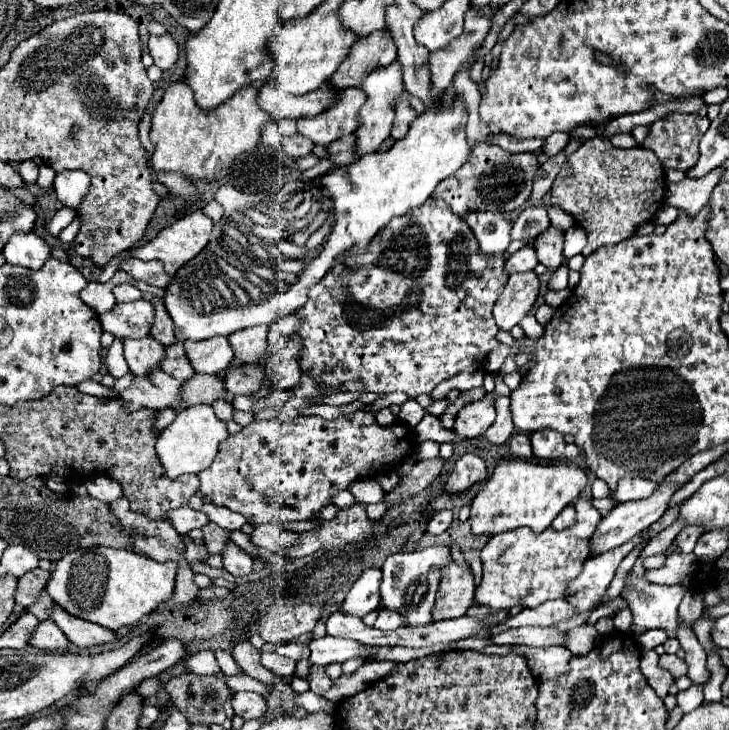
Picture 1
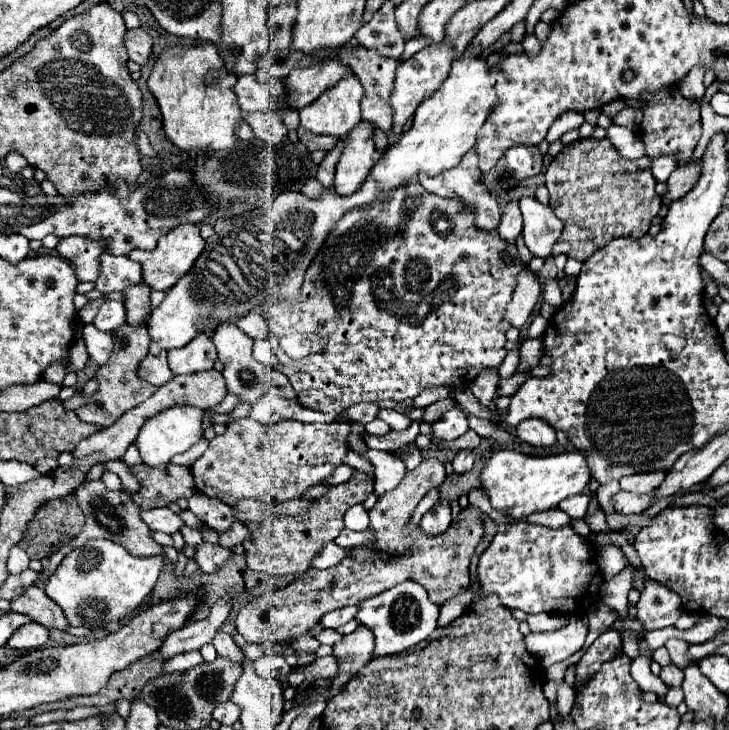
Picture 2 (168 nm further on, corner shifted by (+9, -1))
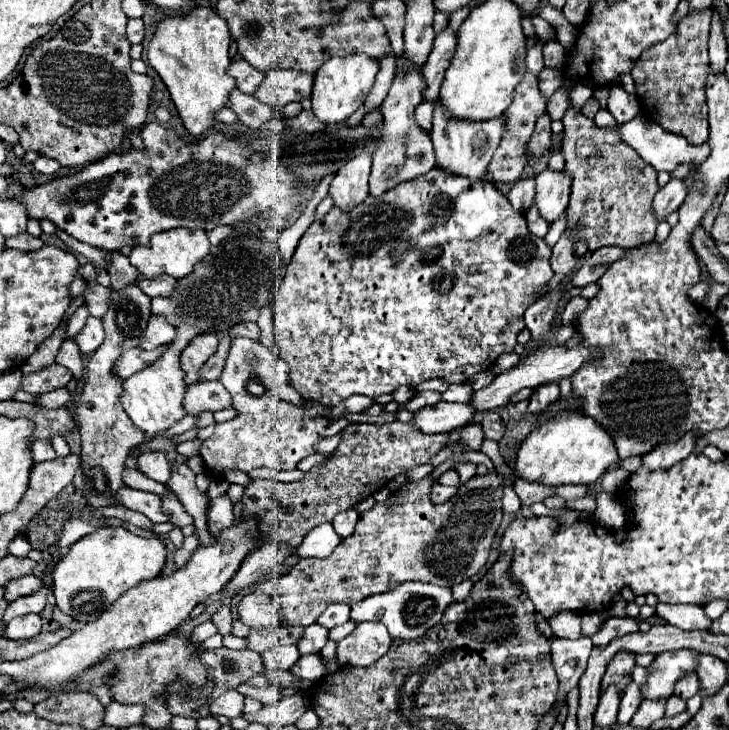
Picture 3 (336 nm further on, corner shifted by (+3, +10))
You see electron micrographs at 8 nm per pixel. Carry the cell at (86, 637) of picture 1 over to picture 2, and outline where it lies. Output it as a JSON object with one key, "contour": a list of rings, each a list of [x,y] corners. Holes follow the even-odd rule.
{"contour":[[[31,585],[23,591],[23,595],[11,599],[11,611],[25,613],[33,621],[41,623],[47,629],[61,629],[65,631],[69,625],[65,623],[65,615],[61,607],[47,597],[47,593],[41,587]]]}

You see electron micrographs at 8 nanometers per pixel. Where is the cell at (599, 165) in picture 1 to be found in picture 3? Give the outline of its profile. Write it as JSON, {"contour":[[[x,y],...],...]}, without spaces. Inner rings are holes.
{"contour":[[[571,106],[563,116],[563,124],[563,174],[573,178],[565,232],[575,240],[583,240],[591,252],[603,246],[633,248],[651,242],[657,226],[651,204],[659,190],[655,168],[643,162],[643,158],[621,140],[619,132],[593,124],[591,118],[575,112]]]}

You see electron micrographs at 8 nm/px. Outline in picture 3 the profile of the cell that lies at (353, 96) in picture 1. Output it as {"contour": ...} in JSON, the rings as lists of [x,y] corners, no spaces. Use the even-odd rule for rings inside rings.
{"contour":[[[351,54],[345,58],[329,58],[317,72],[315,72],[315,84],[311,92],[311,110],[313,114],[325,122],[335,124],[347,120],[357,108],[363,106],[367,94],[373,88],[375,76],[379,72],[379,62],[369,58],[367,54]]]}

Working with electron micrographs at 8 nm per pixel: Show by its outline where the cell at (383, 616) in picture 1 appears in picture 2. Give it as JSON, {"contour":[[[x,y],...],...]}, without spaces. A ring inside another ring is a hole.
{"contour":[[[357,627],[355,633],[345,635],[333,645],[333,657],[337,659],[341,673],[359,673],[371,661],[371,649],[375,647],[373,633],[367,627]]]}

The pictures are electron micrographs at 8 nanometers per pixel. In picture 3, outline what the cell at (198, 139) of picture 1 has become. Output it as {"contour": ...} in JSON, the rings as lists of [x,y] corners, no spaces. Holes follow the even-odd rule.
{"contour":[[[199,6],[187,16],[159,22],[155,36],[149,42],[149,64],[165,82],[183,126],[191,136],[211,130],[217,122],[217,112],[229,104],[229,94],[235,88],[235,80],[227,76],[227,68],[231,66],[229,44],[231,34],[227,22],[207,6]]]}

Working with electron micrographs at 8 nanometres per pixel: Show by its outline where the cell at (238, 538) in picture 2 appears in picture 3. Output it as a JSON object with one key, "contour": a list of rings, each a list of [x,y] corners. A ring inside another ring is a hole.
{"contour":[[[227,494],[211,500],[209,512],[207,512],[207,520],[209,520],[209,528],[211,528],[213,536],[219,536],[225,528],[231,528],[235,524],[233,502],[229,500]]]}

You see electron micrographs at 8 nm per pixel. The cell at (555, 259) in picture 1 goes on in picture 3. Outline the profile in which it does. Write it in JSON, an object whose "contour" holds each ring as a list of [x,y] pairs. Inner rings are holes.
{"contour":[[[545,168],[535,176],[535,206],[549,224],[553,224],[565,212],[569,202],[569,188],[571,178],[563,176],[561,172],[551,172]]]}

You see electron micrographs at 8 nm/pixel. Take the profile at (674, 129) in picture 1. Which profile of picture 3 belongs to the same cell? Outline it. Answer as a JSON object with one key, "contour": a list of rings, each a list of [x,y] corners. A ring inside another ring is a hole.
{"contour":[[[711,8],[689,12],[679,22],[677,32],[669,36],[665,42],[647,48],[647,52],[639,56],[635,68],[631,70],[643,112],[647,112],[649,118],[657,122],[661,128],[667,128],[669,132],[683,136],[689,144],[703,144],[709,138],[705,100],[705,82],[709,72],[709,26]]]}

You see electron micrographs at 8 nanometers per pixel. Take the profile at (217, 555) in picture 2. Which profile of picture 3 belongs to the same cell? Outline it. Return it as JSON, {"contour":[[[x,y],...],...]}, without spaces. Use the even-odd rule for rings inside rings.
{"contour":[[[173,464],[171,480],[167,486],[173,490],[173,494],[179,498],[179,502],[185,506],[187,514],[193,516],[193,520],[195,520],[193,526],[195,526],[195,534],[199,538],[199,546],[215,544],[217,538],[213,538],[207,528],[209,496],[195,486],[195,474],[191,472],[191,468],[185,464],[181,464],[181,466]]]}

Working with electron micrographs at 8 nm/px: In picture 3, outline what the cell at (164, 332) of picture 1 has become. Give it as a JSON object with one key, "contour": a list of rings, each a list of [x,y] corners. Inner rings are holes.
{"contour":[[[115,252],[111,256],[111,268],[109,268],[109,276],[111,276],[111,288],[113,290],[123,290],[129,284],[137,284],[143,276],[139,276],[139,272],[135,272],[135,268],[131,268],[131,262],[127,256]]]}

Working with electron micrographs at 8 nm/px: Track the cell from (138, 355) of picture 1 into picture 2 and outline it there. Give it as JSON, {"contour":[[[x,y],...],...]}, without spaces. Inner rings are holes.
{"contour":[[[85,325],[85,329],[83,329],[83,341],[85,341],[87,353],[99,365],[107,363],[107,359],[109,359],[109,349],[113,347],[111,339],[113,337],[109,333],[97,331],[93,325]]]}

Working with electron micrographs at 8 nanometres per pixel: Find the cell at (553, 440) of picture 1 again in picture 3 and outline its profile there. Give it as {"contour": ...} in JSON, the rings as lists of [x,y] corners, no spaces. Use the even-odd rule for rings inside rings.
{"contour":[[[557,382],[543,384],[543,386],[535,388],[535,394],[533,394],[531,400],[529,400],[527,412],[531,412],[531,414],[543,412],[543,410],[547,410],[549,406],[557,404],[557,400],[559,400],[559,384],[557,384]]]}

